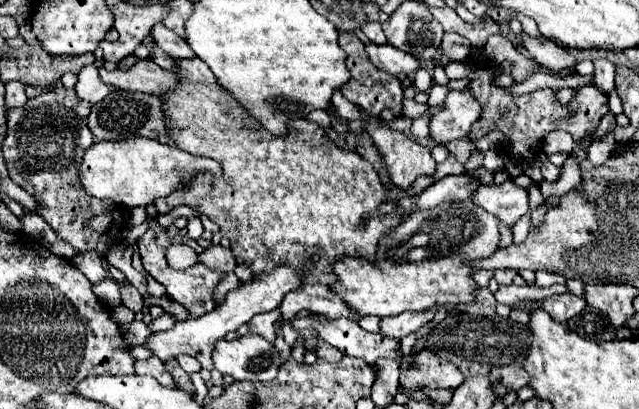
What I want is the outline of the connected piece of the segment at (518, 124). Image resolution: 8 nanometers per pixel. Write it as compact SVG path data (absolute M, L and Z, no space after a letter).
M470 56L468 64L472 66L470 72L470 86L468 92L480 102L482 106L482 118L480 122L476 122L476 126L472 126L470 136L474 140L480 138L480 130L490 130L492 126L492 118L496 118L496 114L500 114L500 110L504 110L504 122L500 122L498 130L502 130L506 136L510 136L510 140L504 148L506 154L516 160L532 160L534 154L540 150L542 138L552 132L552 130L566 130L572 134L574 140L584 138L584 134L588 130L596 130L600 118L608 112L608 96L602 94L600 90L596 90L594 86L582 86L578 88L576 98L572 100L572 106L560 106L560 102L556 102L554 90L536 90L524 96L512 96L508 90L498 90L492 94L492 88L498 88L492 84L492 74L486 66L478 66L476 58Z

